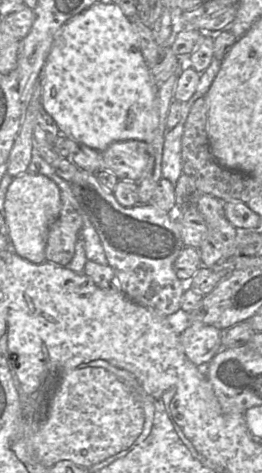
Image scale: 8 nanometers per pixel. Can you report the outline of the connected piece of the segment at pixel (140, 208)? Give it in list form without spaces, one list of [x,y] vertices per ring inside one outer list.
[[[77,170],[70,187],[99,236],[121,292],[130,300],[166,317],[176,313],[181,308],[187,284],[177,277],[173,268],[185,246],[176,217],[161,212],[152,204],[137,204],[134,207],[120,205],[113,191],[104,188],[96,174],[86,170]]]

